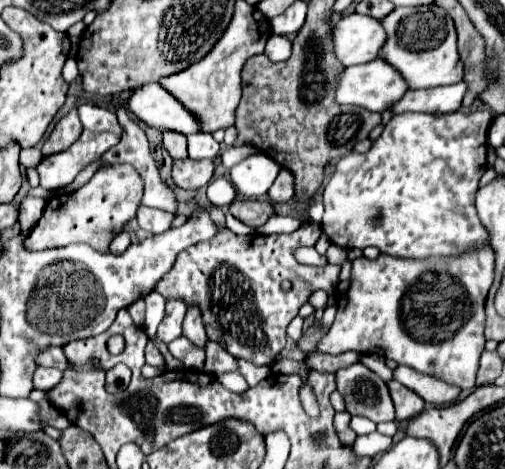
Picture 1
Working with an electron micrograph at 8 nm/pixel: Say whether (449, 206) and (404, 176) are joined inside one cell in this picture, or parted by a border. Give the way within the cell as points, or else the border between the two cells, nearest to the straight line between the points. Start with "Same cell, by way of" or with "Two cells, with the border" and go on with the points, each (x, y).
Same cell, by way of (420, 192)

